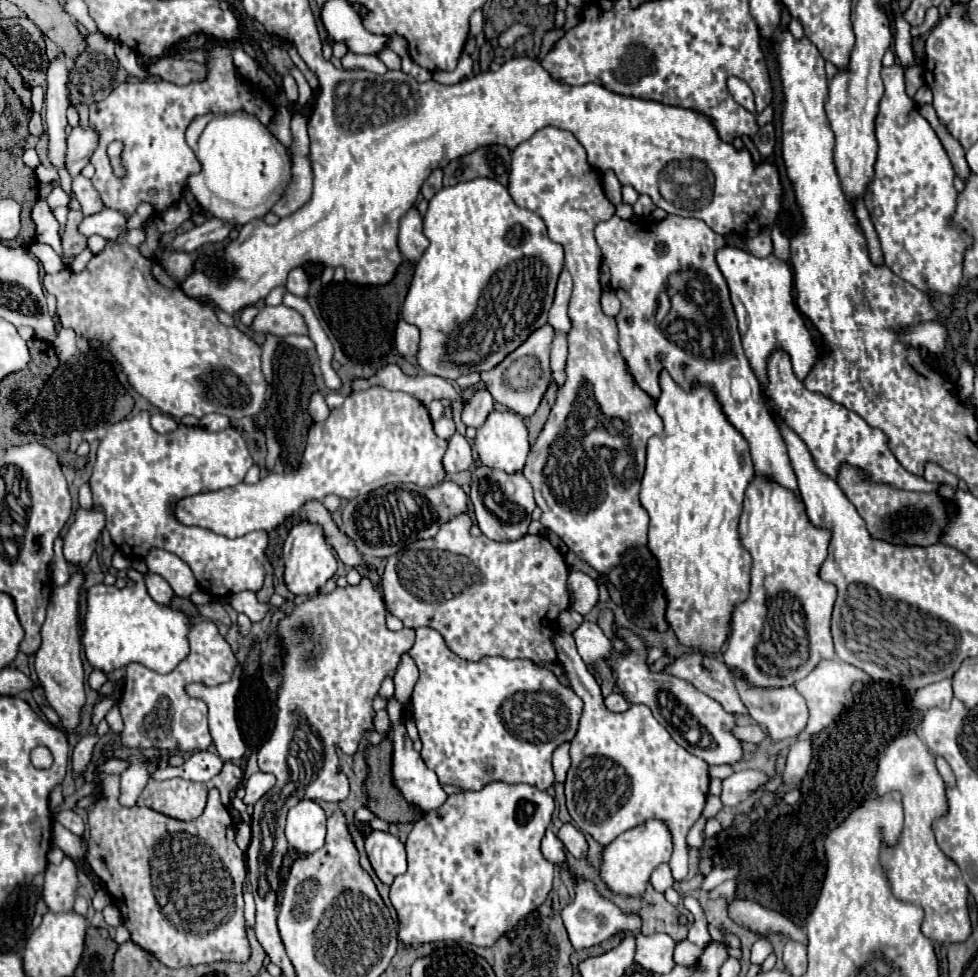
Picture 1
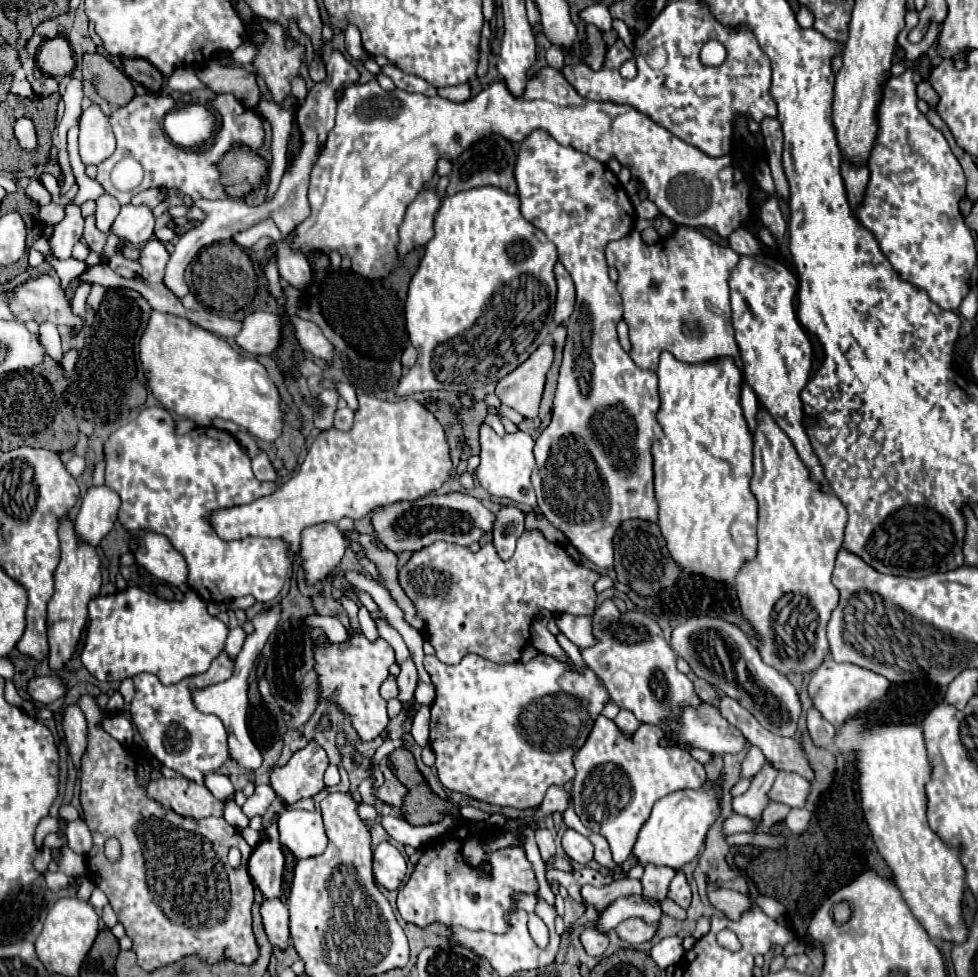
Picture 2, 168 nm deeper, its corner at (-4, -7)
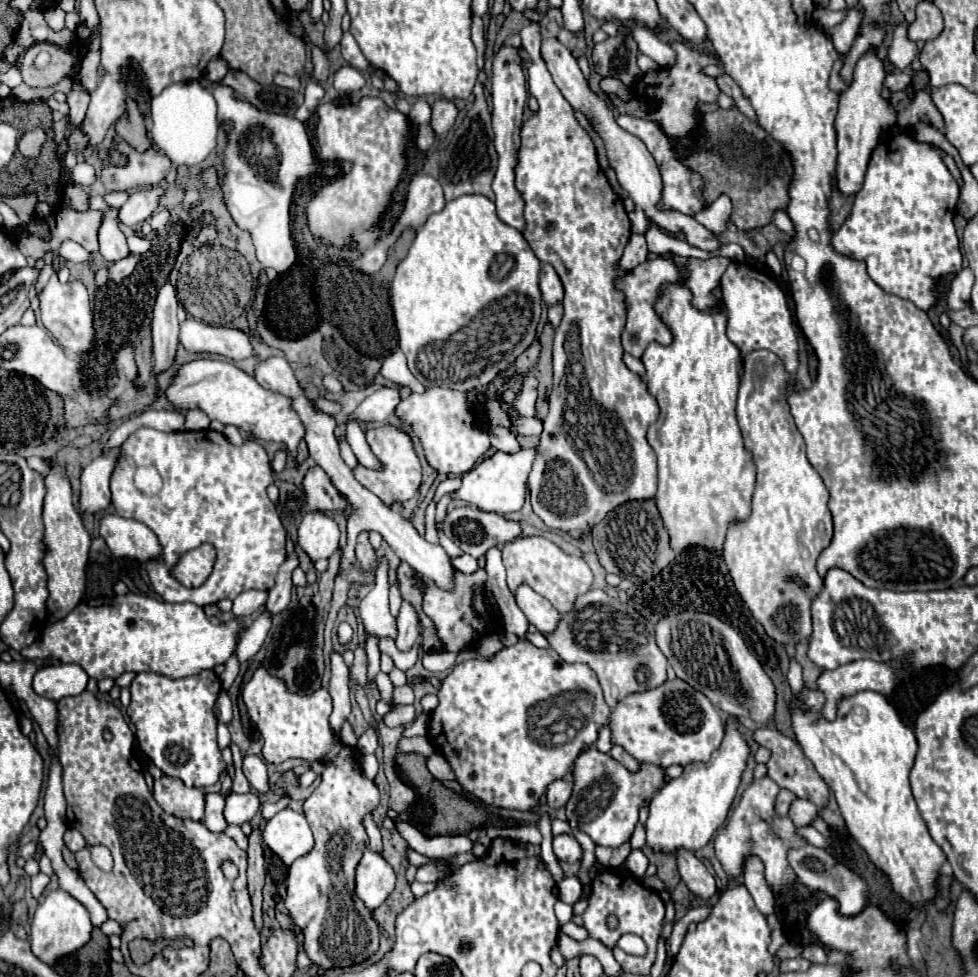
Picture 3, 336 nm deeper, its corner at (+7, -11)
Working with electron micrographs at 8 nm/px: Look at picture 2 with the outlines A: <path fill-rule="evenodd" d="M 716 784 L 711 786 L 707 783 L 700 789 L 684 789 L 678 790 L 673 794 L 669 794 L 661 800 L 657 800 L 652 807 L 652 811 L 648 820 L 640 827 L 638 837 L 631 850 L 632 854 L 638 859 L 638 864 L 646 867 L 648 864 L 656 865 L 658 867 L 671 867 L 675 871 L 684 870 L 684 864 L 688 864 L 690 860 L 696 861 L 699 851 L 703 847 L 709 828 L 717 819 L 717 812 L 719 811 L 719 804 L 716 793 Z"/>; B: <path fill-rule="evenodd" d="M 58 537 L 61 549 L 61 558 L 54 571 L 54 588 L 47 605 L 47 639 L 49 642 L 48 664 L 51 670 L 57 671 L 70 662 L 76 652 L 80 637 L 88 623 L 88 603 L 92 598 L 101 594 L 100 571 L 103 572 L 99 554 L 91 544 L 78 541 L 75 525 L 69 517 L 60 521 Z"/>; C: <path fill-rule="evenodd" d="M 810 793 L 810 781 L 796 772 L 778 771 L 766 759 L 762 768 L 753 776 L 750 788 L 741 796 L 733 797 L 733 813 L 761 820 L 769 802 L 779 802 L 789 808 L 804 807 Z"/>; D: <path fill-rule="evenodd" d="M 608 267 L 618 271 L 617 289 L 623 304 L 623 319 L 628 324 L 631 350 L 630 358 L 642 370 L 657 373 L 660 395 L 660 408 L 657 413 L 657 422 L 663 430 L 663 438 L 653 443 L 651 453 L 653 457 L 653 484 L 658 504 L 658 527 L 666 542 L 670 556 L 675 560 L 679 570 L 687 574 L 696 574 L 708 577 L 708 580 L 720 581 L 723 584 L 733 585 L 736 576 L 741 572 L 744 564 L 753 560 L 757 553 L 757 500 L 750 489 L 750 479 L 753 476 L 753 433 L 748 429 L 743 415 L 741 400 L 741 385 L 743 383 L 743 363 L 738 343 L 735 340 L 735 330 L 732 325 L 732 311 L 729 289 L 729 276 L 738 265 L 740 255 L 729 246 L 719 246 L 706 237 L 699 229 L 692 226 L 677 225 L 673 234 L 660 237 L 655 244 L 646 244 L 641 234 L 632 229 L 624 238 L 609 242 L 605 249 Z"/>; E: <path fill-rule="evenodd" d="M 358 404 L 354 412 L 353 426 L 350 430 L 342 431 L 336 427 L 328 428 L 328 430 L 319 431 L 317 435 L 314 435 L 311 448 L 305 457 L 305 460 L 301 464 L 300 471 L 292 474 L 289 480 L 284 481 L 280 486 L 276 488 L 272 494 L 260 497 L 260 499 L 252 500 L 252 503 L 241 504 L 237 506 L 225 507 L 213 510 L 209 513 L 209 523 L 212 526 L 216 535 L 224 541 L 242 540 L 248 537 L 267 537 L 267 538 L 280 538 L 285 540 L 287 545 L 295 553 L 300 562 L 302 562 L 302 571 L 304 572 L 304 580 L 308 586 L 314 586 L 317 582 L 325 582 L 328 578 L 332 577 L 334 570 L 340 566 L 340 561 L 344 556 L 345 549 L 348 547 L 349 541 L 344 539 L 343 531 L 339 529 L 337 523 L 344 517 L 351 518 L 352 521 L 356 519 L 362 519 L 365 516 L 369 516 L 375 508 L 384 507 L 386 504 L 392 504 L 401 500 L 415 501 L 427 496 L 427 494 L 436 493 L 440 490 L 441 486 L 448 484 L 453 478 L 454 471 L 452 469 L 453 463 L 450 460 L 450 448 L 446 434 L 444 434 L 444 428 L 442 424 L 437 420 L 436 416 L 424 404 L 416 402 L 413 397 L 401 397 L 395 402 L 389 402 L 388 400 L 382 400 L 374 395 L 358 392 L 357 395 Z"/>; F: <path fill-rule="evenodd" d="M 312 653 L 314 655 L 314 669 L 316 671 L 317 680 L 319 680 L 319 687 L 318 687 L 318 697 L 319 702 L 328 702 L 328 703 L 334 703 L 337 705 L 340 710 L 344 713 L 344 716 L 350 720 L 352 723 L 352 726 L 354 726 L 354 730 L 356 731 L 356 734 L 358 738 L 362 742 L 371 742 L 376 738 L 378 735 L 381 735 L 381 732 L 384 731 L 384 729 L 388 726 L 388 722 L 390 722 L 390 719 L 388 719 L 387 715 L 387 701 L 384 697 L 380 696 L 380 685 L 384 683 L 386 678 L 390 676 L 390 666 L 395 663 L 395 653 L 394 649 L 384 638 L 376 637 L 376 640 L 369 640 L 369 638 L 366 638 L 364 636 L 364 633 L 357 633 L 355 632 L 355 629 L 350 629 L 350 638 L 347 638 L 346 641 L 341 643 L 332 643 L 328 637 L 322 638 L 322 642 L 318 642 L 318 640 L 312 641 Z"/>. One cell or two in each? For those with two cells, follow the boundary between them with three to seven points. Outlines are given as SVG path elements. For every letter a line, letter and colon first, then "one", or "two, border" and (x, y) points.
A: one
B: one
C: two, border (778, 771), (767, 791), (769, 801)
D: two, border (657, 372), (659, 355), (665, 350), (685, 363), (728, 356), (741, 372)
E: two, border (336, 523), (320, 522), (308, 525), (300, 533), (297, 555)
F: one

